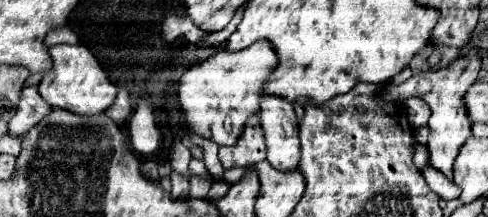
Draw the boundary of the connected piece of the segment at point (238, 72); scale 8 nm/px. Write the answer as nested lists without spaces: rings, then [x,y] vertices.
[[[260,40],[240,52],[220,50],[204,62],[190,66],[178,84],[178,104],[190,132],[202,138],[210,136],[218,146],[234,146],[246,120],[258,112],[264,82],[274,66],[276,52],[266,40]]]

